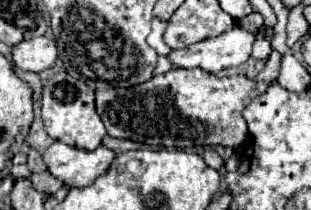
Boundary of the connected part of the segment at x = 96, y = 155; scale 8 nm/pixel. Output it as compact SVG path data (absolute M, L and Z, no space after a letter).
M55 141L43 153L47 171L71 189L73 187L83 189L83 187L91 185L91 181L95 181L101 173L107 171L107 167L111 165L113 159L115 159L115 153L111 149L107 149L105 145L87 153L87 151L69 147L61 141Z

